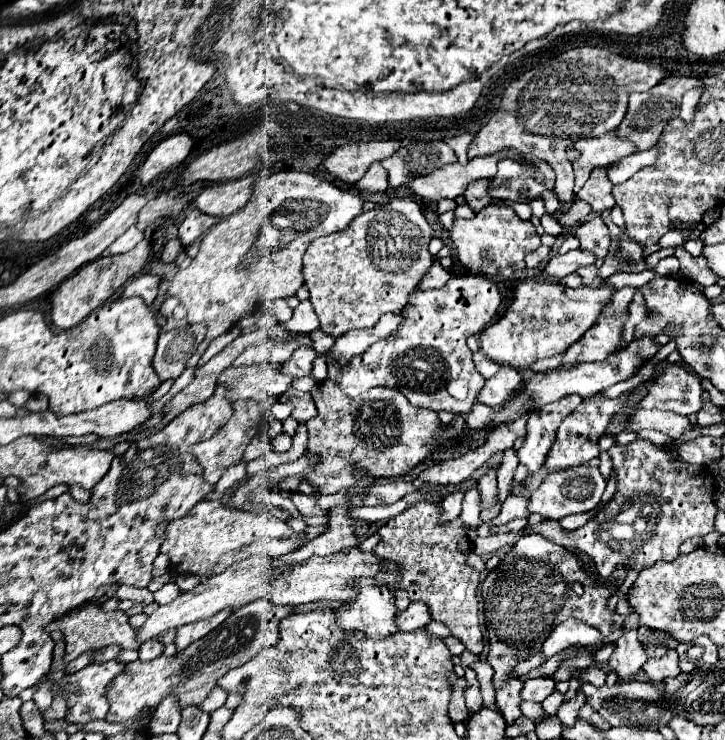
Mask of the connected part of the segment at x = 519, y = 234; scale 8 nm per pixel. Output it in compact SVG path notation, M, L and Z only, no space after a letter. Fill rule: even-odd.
M487 205L483 211L479 211L473 219L455 219L453 227L451 227L451 241L457 249L457 257L459 261L473 273L483 273L485 277L503 277L503 279L511 279L515 277L517 271L525 269L525 255L535 251L541 245L541 239L533 227L531 221L521 221L515 211L511 207L499 207L499 205Z

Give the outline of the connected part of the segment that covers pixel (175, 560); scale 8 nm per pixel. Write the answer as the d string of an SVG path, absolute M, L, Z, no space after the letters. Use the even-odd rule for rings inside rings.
M203 501L197 503L189 515L175 519L167 527L167 537L161 543L161 553L169 555L171 569L179 575L207 575L207 569L215 567L219 557L227 551L239 549L243 545L253 543L265 543L267 539L297 539L295 531L275 519L271 513L247 513L247 511L229 511L219 501Z

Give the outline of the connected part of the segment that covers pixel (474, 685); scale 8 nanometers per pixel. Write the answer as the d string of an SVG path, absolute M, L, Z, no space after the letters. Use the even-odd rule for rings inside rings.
M465 669L465 679L469 683L469 687L465 689L465 699L467 699L467 707L471 709L471 713L479 713L483 709L481 703L481 693L479 693L479 681L475 677L475 673L471 669Z

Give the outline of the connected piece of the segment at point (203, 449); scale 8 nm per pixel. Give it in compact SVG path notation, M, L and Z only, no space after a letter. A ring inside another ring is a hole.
M253 399L235 401L233 403L233 417L229 419L229 423L223 425L211 439L205 439L205 441L199 441L199 443L191 445L191 455L195 455L197 463L201 465L205 481L215 485L221 479L221 475L225 473L225 469L229 469L231 465L235 465L235 463L239 463L243 459L243 451L251 443L253 437L267 435L265 417L267 417L267 411L263 411L261 403L257 403Z

